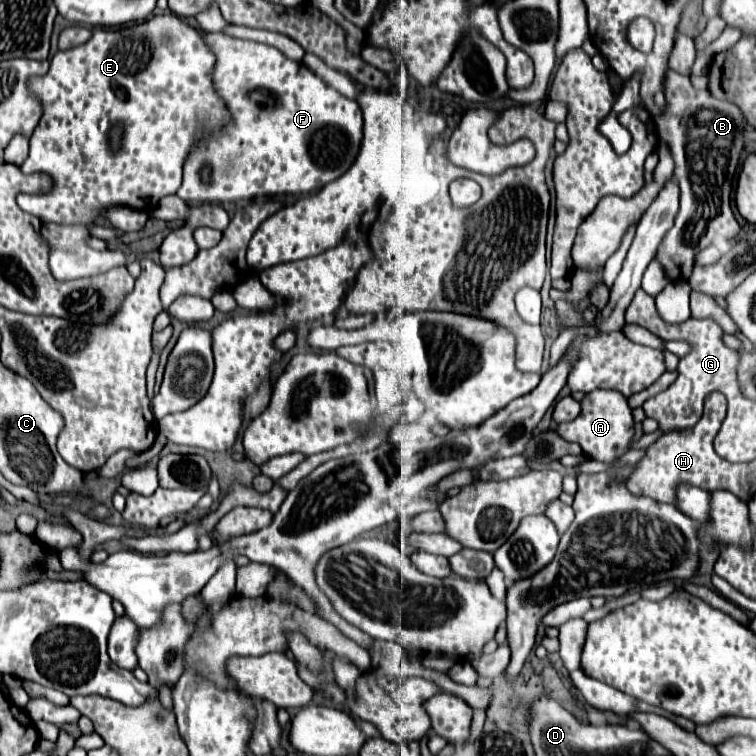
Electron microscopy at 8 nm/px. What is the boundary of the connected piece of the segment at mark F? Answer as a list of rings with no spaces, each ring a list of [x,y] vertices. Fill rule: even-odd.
[[[204,34],[204,40],[216,50],[216,90],[220,90],[224,102],[232,110],[232,130],[216,142],[208,142],[204,150],[196,150],[184,166],[184,182],[178,196],[184,202],[218,204],[238,202],[256,196],[276,194],[308,194],[320,190],[330,180],[340,178],[356,160],[362,144],[364,118],[356,100],[342,96],[338,90],[328,86],[302,62],[290,60],[278,48],[232,38],[228,34]],[[210,168],[210,182],[202,182],[202,172]]]

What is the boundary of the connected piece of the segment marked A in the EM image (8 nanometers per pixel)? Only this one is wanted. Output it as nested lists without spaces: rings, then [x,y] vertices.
[[[594,390],[582,400],[582,412],[572,422],[554,424],[554,432],[568,442],[580,444],[588,458],[604,464],[614,464],[630,450],[634,440],[632,408],[628,406],[626,398],[614,390]]]

